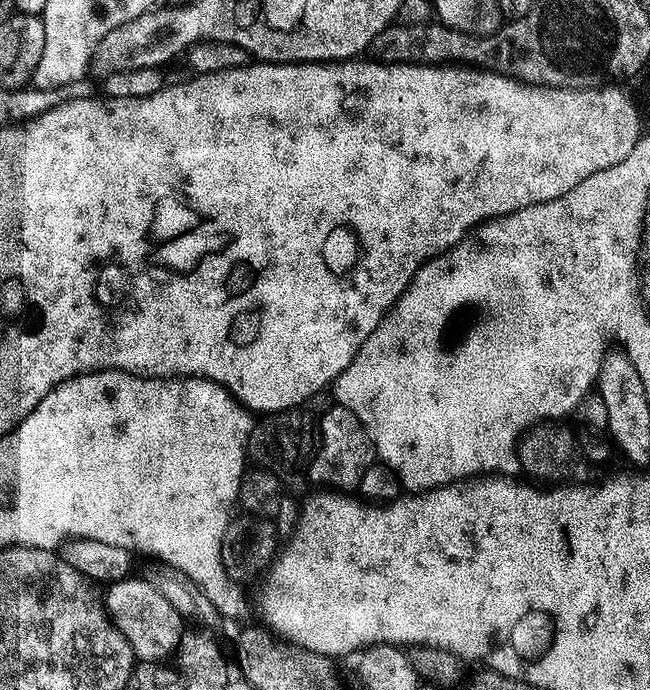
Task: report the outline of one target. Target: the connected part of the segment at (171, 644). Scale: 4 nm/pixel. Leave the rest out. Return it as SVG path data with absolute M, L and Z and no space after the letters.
M129 578L107 585L102 604L113 628L121 632L132 647L137 661L164 660L180 644L182 613L167 601L159 587L144 580Z

